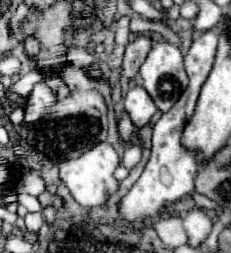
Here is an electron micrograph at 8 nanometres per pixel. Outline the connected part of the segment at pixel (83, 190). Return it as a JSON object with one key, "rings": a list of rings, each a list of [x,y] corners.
{"rings":[[[102,142],[98,146],[94,146],[92,150],[88,150],[86,154],[82,154],[80,158],[74,160],[64,160],[60,162],[60,178],[62,182],[68,186],[72,198],[84,206],[84,208],[98,208],[104,206],[108,202],[108,198],[118,190],[118,180],[114,178],[114,170],[118,168],[120,158],[114,152],[114,148],[108,142]]]}

